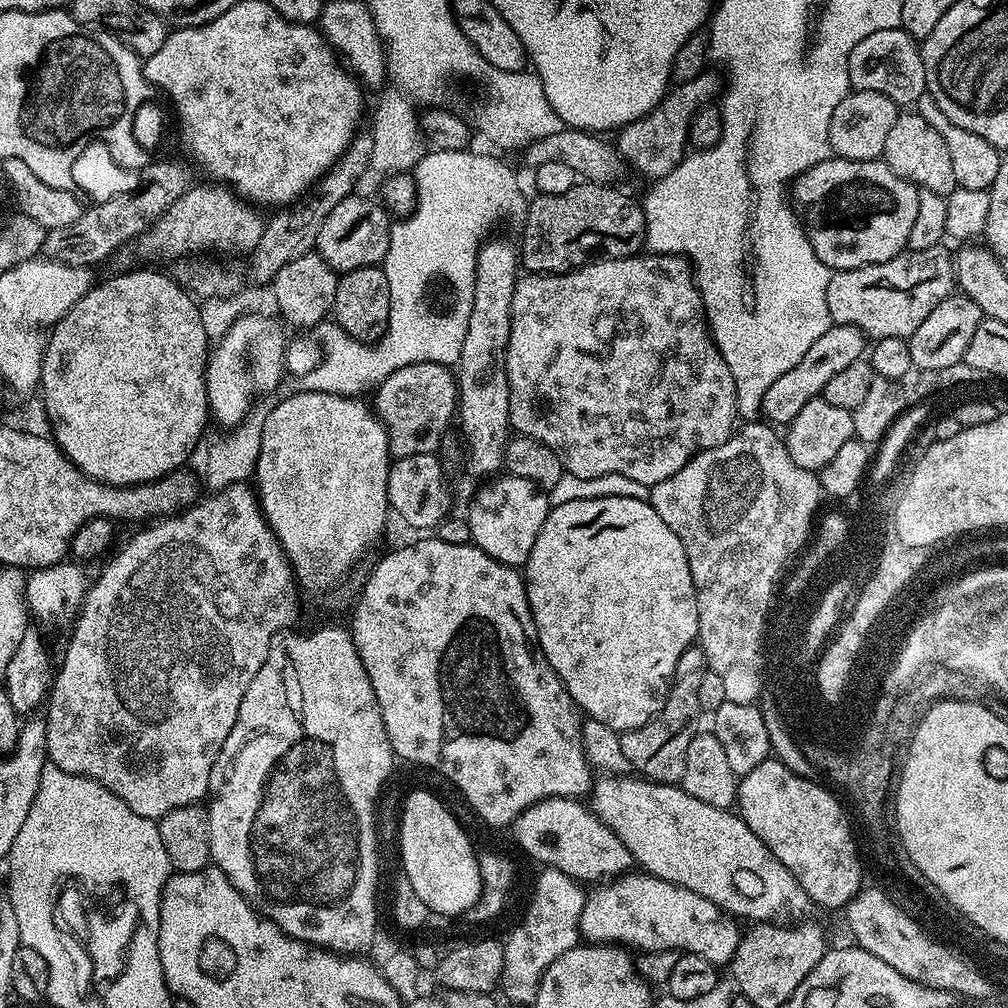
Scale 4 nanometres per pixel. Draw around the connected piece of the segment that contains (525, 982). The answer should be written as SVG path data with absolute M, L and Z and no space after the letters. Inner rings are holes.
M545 867L544 872L536 880L536 889L532 892L532 901L520 920L520 925L509 934L508 940L503 941L504 969L500 976L499 987L504 987L504 992L516 1004L531 1005L536 998L536 989L540 978L550 964L553 964L559 956L566 954L566 950L577 947L581 943L580 934L580 905L582 892L579 892L577 881L565 872L559 872L556 868Z

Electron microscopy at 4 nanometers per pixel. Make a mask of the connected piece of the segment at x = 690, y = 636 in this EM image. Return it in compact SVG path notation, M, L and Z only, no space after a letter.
M586 498L578 502L566 502L562 508L552 508L540 533L534 538L534 544L528 554L528 560L522 566L524 589L528 595L528 605L532 611L532 620L536 624L536 637L540 649L558 674L564 688L572 695L577 709L583 710L598 722L609 724L619 734L647 723L656 716L669 694L670 678L677 675L676 660L682 658L685 648L693 647L693 640L699 637L698 602L694 599L690 566L684 558L684 547L668 527L646 506L644 500L631 498Z

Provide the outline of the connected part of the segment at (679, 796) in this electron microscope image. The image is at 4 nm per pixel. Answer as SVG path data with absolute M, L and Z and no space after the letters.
M632 774L597 775L590 789L591 798L593 814L627 846L633 861L640 856L635 863L643 871L686 890L694 890L694 894L702 894L702 898L714 902L735 917L746 916L750 922L772 922L779 912L787 910L788 903L796 895L801 895L800 884L790 869L752 833L748 823L740 819L735 811L699 801L680 786L653 783Z

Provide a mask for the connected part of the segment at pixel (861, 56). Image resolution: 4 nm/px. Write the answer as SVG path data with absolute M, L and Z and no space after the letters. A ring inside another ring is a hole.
M877 28L859 37L854 43L853 50L847 53L846 67L848 69L848 82L856 90L874 90L886 94L897 106L912 106L921 96L925 95L928 83L924 69L925 57L920 56L921 45L913 40L903 28Z

